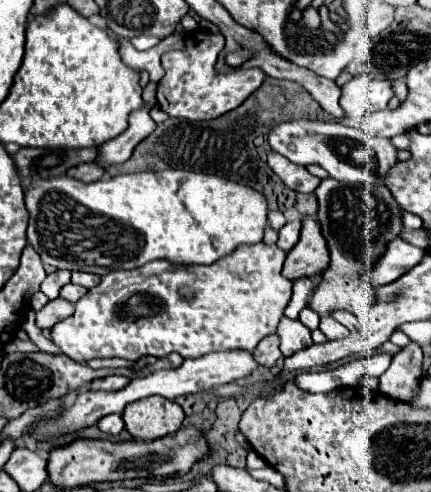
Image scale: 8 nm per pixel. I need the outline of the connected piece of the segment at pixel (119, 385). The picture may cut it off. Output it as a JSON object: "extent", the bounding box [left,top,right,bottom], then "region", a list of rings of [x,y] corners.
{"extent":[90,376,130,392],"region":[[[106,376],[102,380],[94,380],[90,384],[90,388],[92,390],[108,390],[108,392],[114,392],[114,390],[122,390],[128,382],[130,382],[130,378],[126,378],[126,376]]]}

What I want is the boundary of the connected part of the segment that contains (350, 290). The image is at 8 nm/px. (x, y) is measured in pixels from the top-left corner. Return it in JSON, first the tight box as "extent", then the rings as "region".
{"extent":[310,178,404,316],"region":[[[326,178],[320,182],[316,188],[316,198],[318,198],[318,224],[320,230],[326,238],[328,252],[330,252],[330,266],[326,270],[326,278],[318,286],[314,286],[314,294],[310,296],[310,308],[318,316],[328,316],[334,310],[348,310],[356,314],[362,306],[372,306],[374,304],[374,286],[366,282],[366,274],[370,274],[370,266],[378,262],[378,254],[386,250],[386,242],[392,242],[394,238],[400,236],[404,230],[402,222],[402,208],[398,202],[394,202],[394,196],[386,186],[350,186],[344,182],[338,182],[334,178]]]}

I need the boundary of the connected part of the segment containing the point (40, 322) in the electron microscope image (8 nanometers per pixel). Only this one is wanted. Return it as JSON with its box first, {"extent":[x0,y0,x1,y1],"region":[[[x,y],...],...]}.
{"extent":[36,298,74,328],"region":[[[64,298],[50,300],[40,312],[36,312],[36,326],[38,328],[52,328],[54,324],[68,318],[70,314],[74,314],[74,304],[66,302]]]}

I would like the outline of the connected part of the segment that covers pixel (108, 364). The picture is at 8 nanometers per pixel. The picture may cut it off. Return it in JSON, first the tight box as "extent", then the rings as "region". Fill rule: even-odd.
{"extent":[86,358,135,369],"region":[[[109,358],[109,359],[93,359],[88,360],[86,364],[90,364],[93,369],[100,369],[100,368],[130,368],[132,367],[135,362],[125,360],[122,358]]]}

